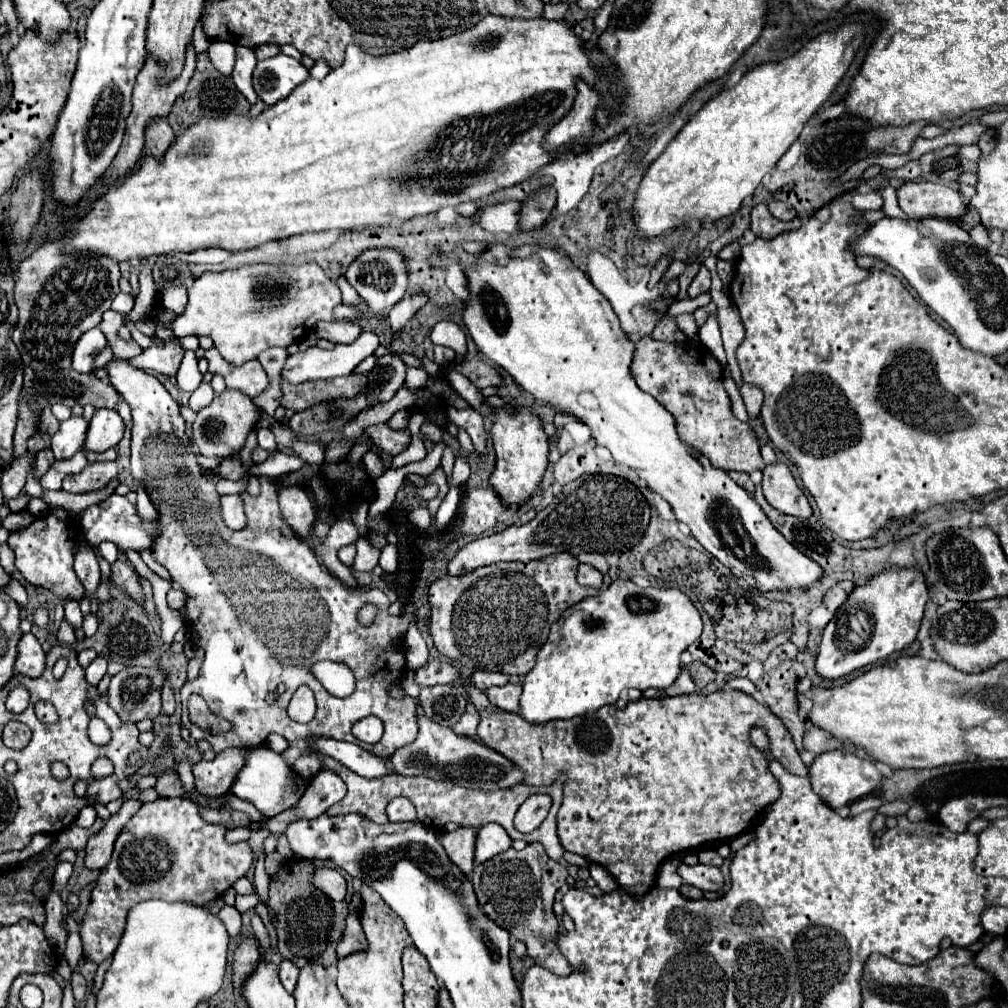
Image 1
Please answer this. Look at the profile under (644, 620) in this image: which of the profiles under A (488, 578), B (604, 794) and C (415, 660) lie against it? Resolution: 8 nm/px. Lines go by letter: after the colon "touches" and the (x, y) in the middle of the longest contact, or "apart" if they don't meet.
A: touches (553, 623)
B: touches (558, 719)
C: apart

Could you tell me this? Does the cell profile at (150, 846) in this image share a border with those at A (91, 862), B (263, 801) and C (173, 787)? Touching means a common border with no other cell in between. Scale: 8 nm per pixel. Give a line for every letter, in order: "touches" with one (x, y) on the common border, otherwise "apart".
A: touches (118, 835)
B: apart
C: touches (172, 797)

